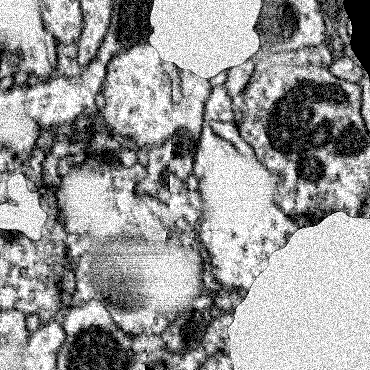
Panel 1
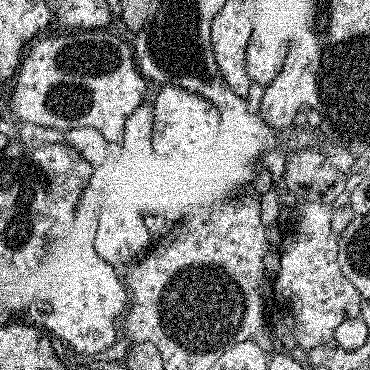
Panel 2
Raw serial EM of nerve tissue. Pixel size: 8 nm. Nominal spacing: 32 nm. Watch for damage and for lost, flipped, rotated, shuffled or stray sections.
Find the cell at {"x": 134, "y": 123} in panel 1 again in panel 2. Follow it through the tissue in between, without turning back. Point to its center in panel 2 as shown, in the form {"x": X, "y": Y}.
{"x": 185, "y": 127}

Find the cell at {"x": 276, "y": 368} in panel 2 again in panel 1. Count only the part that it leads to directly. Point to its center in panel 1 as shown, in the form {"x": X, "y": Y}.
{"x": 40, "y": 357}

